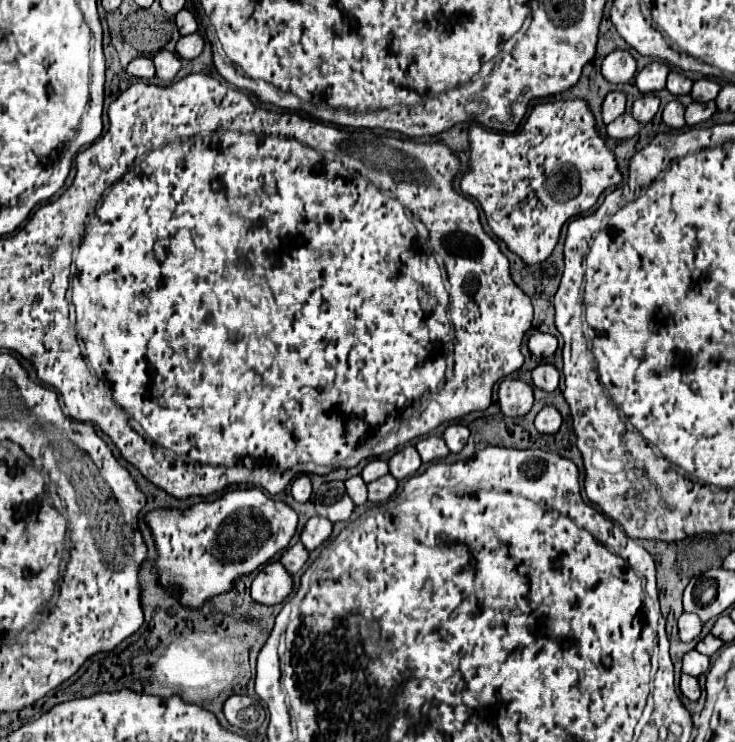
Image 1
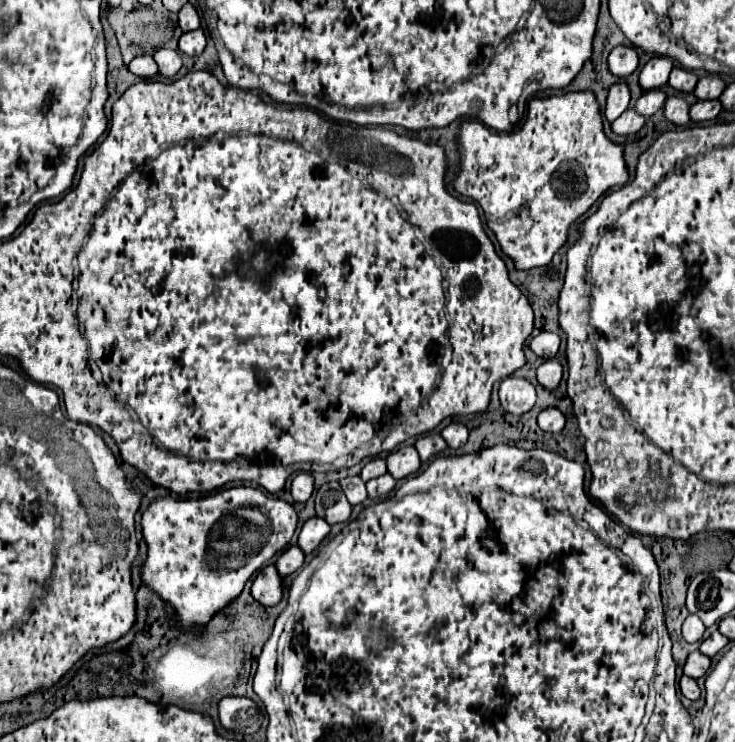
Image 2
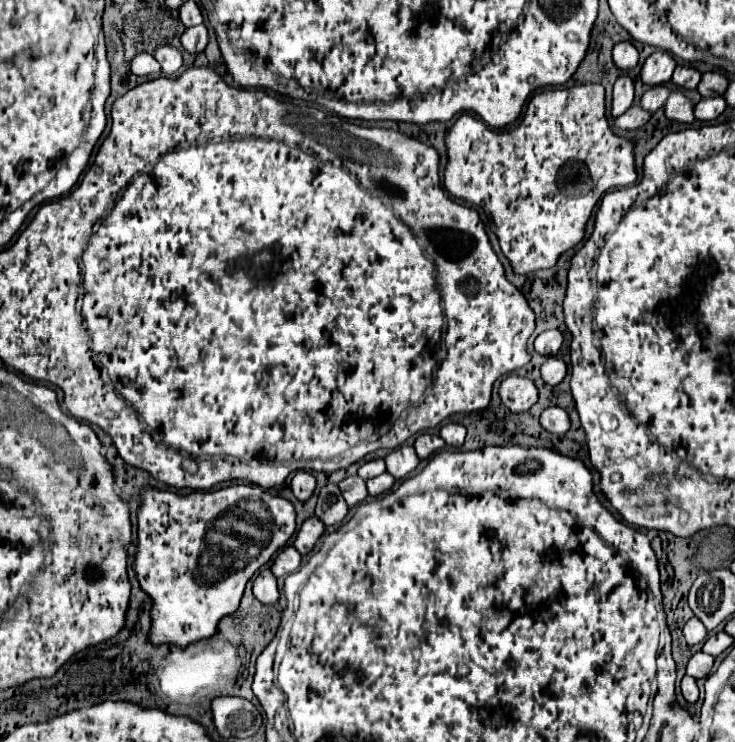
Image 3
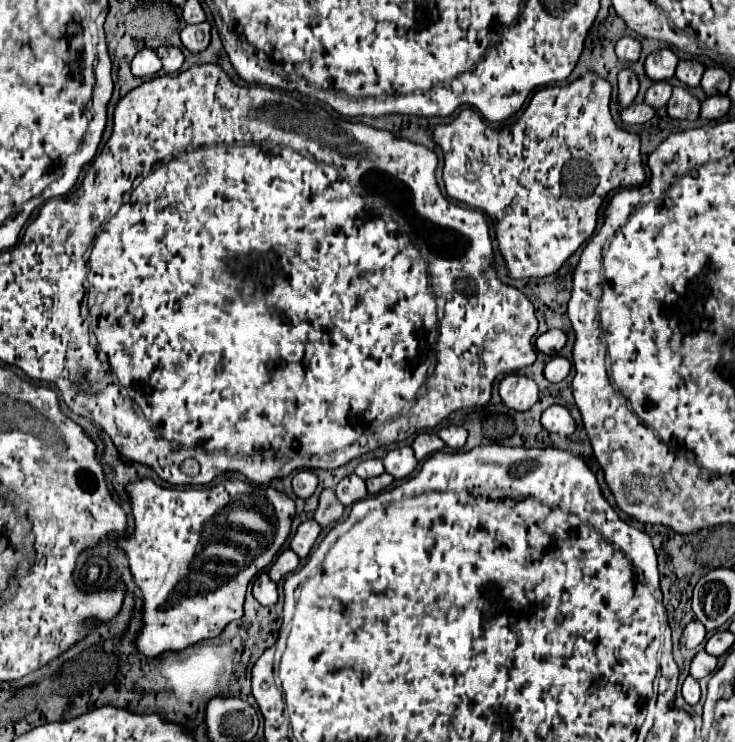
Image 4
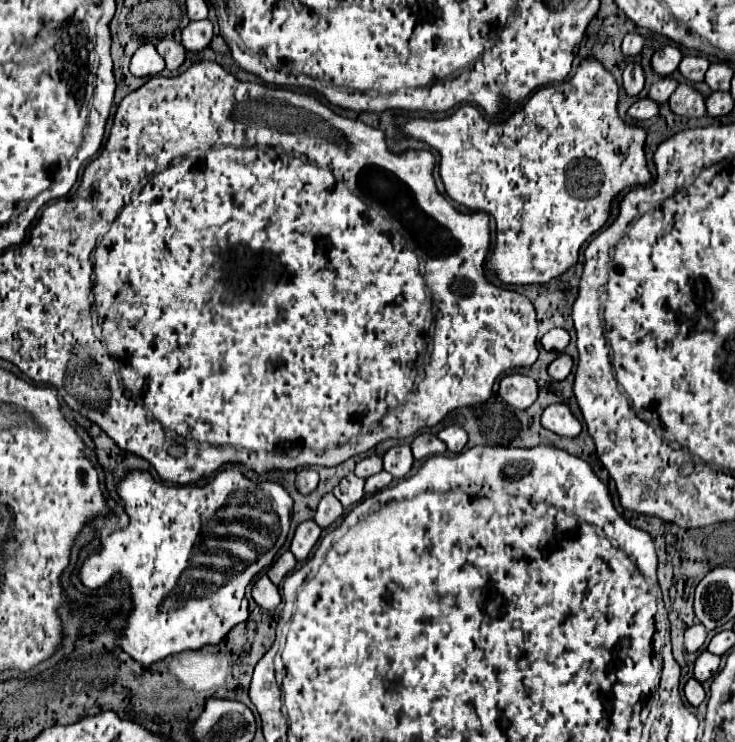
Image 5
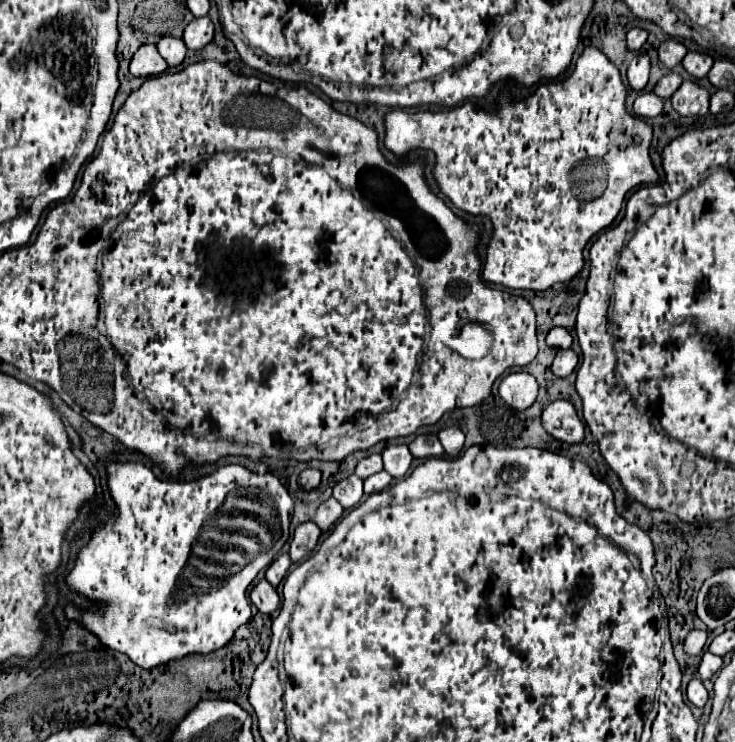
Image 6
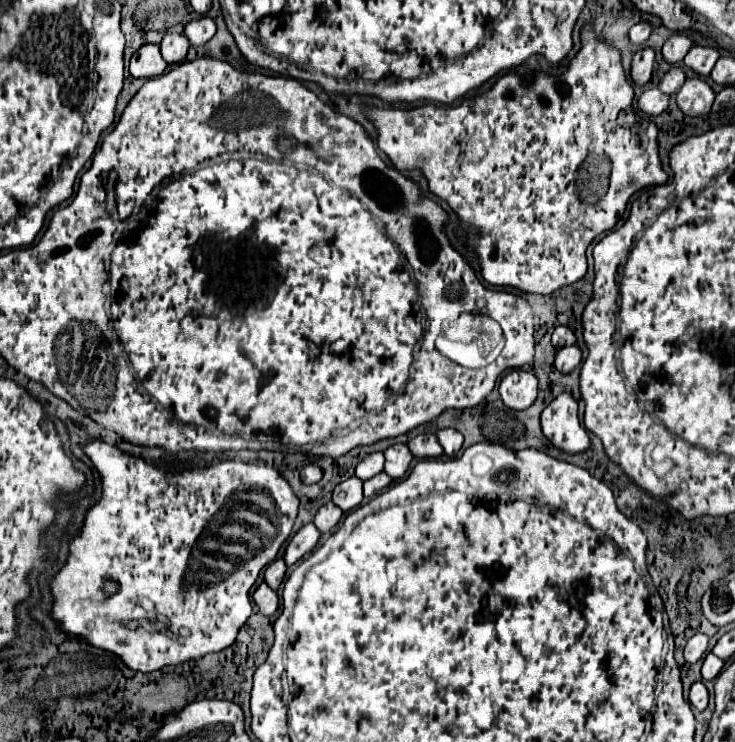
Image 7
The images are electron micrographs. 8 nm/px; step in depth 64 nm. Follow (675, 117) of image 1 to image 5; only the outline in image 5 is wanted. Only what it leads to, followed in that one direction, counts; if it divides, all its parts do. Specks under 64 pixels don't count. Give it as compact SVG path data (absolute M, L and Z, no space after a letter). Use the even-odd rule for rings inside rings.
M680 84L670 96L670 110L684 118L700 118L706 114L704 98L700 92L690 88L688 84Z

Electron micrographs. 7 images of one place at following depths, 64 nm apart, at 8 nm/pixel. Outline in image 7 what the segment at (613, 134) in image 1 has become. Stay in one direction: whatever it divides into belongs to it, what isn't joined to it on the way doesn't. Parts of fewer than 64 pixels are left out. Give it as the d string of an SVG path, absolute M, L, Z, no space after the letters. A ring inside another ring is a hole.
M658 88L644 90L642 96L638 98L638 110L642 110L642 112L648 114L648 116L656 116L656 114L660 114L660 112L666 110L668 98L670 98L670 96L662 94Z

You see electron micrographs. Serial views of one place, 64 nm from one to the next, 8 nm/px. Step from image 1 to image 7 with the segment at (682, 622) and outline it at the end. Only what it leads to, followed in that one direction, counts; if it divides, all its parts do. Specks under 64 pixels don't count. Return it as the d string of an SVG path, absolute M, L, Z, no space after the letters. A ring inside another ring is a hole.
M694 634L684 646L684 658L688 662L696 662L698 658L704 656L706 648L708 648L708 636L706 634Z

